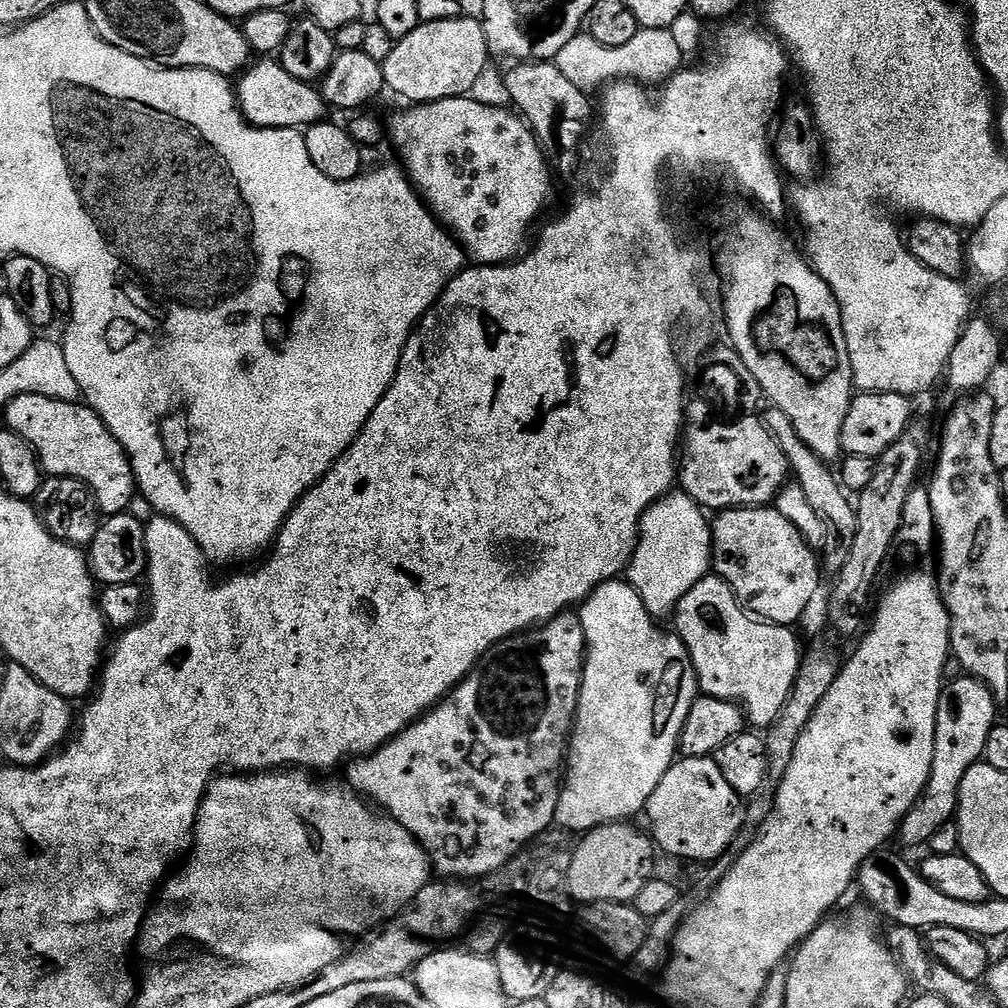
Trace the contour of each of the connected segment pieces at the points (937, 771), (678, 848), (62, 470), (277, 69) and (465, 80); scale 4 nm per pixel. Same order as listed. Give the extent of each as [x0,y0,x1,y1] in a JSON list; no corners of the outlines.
[[898,676,998,846],[646,756,745,862],[3,394,138,517],[235,59,330,130],[382,14,490,106]]

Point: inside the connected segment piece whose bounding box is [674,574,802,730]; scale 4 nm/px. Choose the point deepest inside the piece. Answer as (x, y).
(738, 657)

